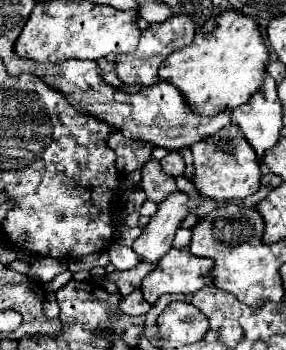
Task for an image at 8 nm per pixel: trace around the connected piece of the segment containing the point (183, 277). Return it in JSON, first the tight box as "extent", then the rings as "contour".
{"extent":[142,249,212,303],"contour":[[[170,249],[164,259],[160,259],[158,267],[142,281],[142,293],[148,303],[154,303],[164,293],[194,293],[206,285],[212,285],[212,277],[208,275],[212,271],[212,259],[204,259],[192,255],[188,249]]]}

